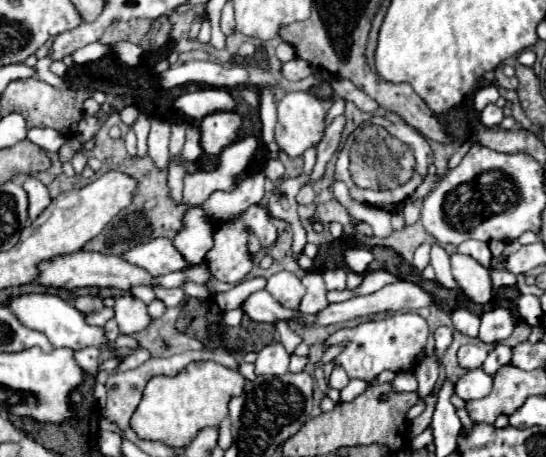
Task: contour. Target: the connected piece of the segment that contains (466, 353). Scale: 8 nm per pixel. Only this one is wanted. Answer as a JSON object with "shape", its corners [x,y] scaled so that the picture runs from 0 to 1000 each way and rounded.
{"shape":[[[846,755],[839,764],[839,799],[853,803],[853,807],[883,803],[890,781],[894,781],[894,768],[875,759],[875,755]]]}

